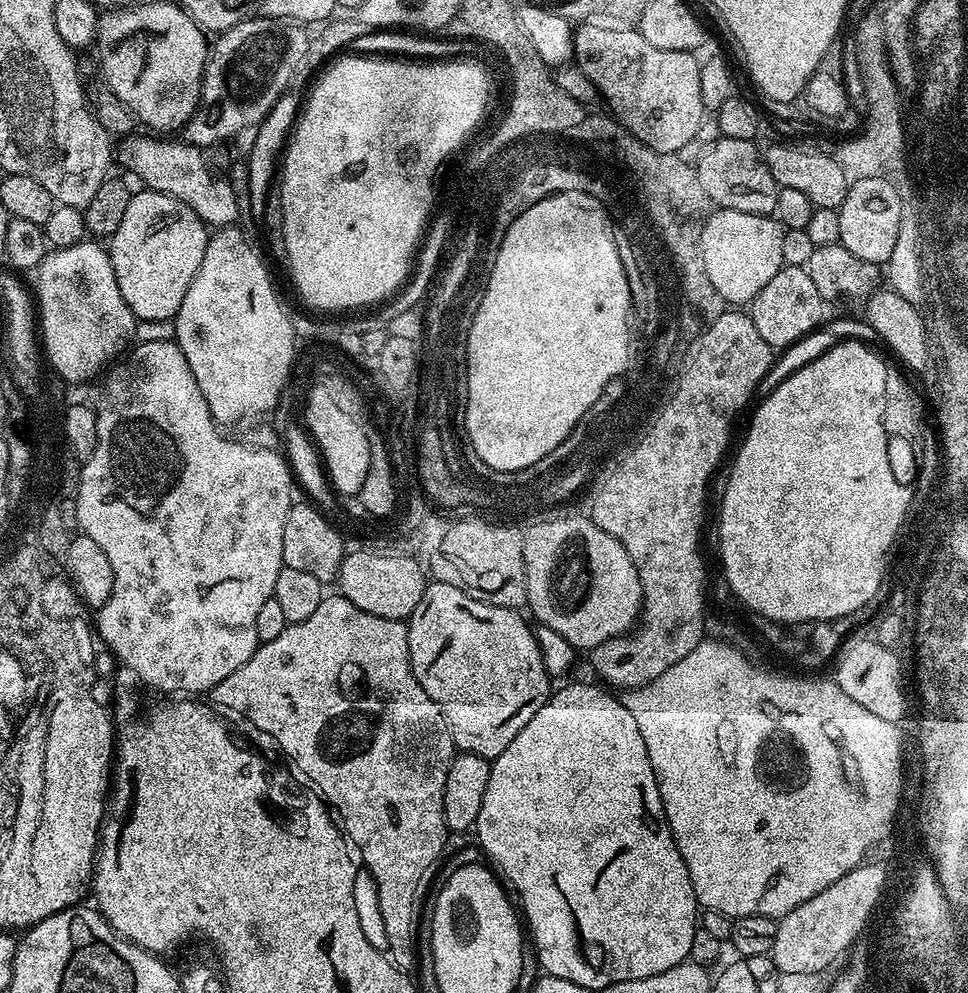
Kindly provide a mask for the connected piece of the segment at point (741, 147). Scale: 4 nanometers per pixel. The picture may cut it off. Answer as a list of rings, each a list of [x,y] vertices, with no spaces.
[[[717,137],[703,152],[696,169],[699,174],[700,183],[708,194],[710,201],[715,207],[741,210],[742,213],[758,214],[759,216],[773,215],[777,208],[777,194],[779,184],[765,162],[761,149],[756,148],[753,141],[746,139]]]

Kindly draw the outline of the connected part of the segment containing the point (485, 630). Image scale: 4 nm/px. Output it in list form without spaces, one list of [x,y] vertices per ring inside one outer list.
[[[436,580],[425,587],[422,602],[414,606],[406,621],[414,678],[418,678],[422,690],[442,710],[457,749],[489,762],[496,760],[518,738],[518,730],[542,710],[550,695],[550,677],[538,650],[533,625],[528,625],[520,615],[515,608],[478,602],[458,590],[458,586]]]

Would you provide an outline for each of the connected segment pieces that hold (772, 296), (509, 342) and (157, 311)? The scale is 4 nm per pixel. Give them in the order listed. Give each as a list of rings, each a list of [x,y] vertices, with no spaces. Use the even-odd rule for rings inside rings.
[[[807,267],[781,268],[778,274],[774,274],[774,278],[770,278],[770,282],[766,282],[766,286],[762,286],[750,305],[750,315],[754,326],[758,326],[758,334],[762,334],[762,338],[766,338],[774,350],[785,350],[809,332],[815,332],[825,319],[824,311],[826,305]]]
[[[547,196],[537,204],[531,204],[520,217],[508,227],[502,246],[498,250],[498,258],[494,262],[494,270],[488,279],[482,302],[472,319],[468,335],[468,407],[467,429],[470,442],[479,458],[487,466],[496,471],[518,471],[523,467],[534,465],[546,454],[553,452],[558,445],[574,430],[591,407],[598,402],[607,383],[616,376],[622,376],[629,364],[624,361],[624,347],[628,346],[630,330],[623,327],[626,320],[631,288],[625,279],[626,260],[620,257],[616,244],[612,241],[609,226],[601,226],[600,216],[592,216],[592,212],[583,212],[580,208],[572,208],[572,204],[564,204],[564,200],[555,200]]]
[[[140,190],[133,195],[118,230],[110,237],[110,255],[118,278],[118,290],[122,290],[122,298],[126,298],[126,306],[130,306],[137,321],[171,321],[175,317],[182,306],[182,298],[186,298],[186,290],[190,290],[190,282],[194,282],[194,274],[198,274],[198,266],[202,266],[209,235],[204,221],[186,206],[186,202],[151,190]]]

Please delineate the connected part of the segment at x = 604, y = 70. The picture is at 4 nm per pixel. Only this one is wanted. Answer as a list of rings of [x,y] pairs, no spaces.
[[[584,22],[575,29],[572,38],[572,55],[574,57],[575,67],[580,69],[590,82],[594,84],[599,92],[599,99],[608,103],[607,111],[611,113],[617,124],[622,125],[630,135],[636,136],[648,147],[652,147],[654,151],[683,153],[683,148],[688,143],[692,144],[696,139],[701,125],[705,123],[706,111],[703,106],[701,97],[701,83],[699,81],[699,72],[701,61],[695,60],[697,57],[691,52],[683,52],[682,50],[658,50],[658,46],[650,46],[650,42],[646,42],[646,38],[642,38],[642,34],[632,26],[605,26],[599,22]]]

